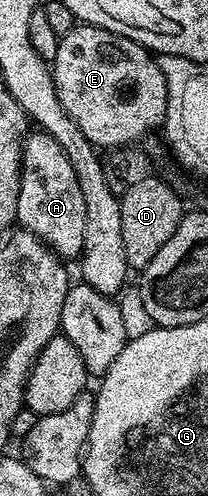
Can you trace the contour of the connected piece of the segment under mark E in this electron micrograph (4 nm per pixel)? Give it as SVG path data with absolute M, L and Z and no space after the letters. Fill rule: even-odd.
M75 24L72 31L58 38L56 59L52 63L56 95L64 103L64 111L72 115L76 127L99 150L109 151L119 147L130 147L145 133L161 126L166 120L168 87L164 83L164 71L160 71L155 54L140 43L112 31L104 31L95 25Z

